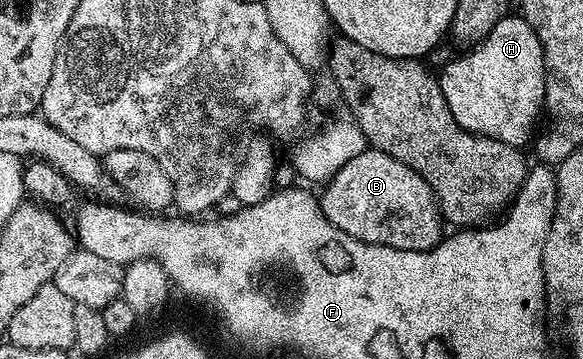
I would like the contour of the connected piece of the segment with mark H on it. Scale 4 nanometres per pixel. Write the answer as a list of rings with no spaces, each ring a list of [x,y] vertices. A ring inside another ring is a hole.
[[[508,16],[470,49],[468,54],[453,59],[437,74],[449,112],[453,112],[461,128],[496,138],[510,146],[526,147],[526,142],[528,145],[532,141],[533,131],[545,110],[543,97],[547,65],[537,32],[522,16]]]

